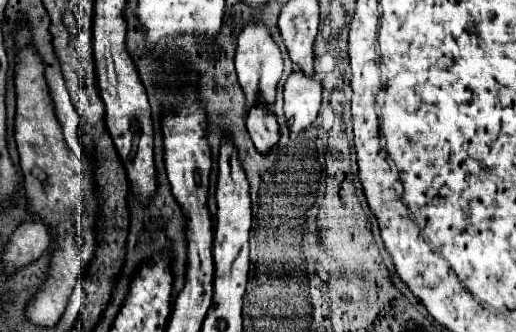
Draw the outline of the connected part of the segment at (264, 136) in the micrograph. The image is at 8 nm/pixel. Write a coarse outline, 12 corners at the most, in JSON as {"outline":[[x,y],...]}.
{"outline":[[255,104],[247,130],[259,152],[279,140],[279,122],[271,108]]}

